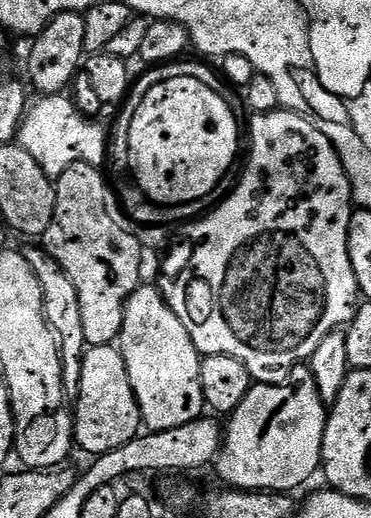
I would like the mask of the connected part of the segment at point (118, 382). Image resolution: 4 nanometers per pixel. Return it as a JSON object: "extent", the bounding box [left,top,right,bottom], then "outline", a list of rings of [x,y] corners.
{"extent":[73,344,142,455],"outline":[[[116,344],[91,345],[85,350],[83,379],[79,379],[79,391],[75,398],[73,436],[78,450],[100,455],[123,447],[132,437],[142,432],[141,408],[135,399],[131,379],[127,375],[127,363]]]}

